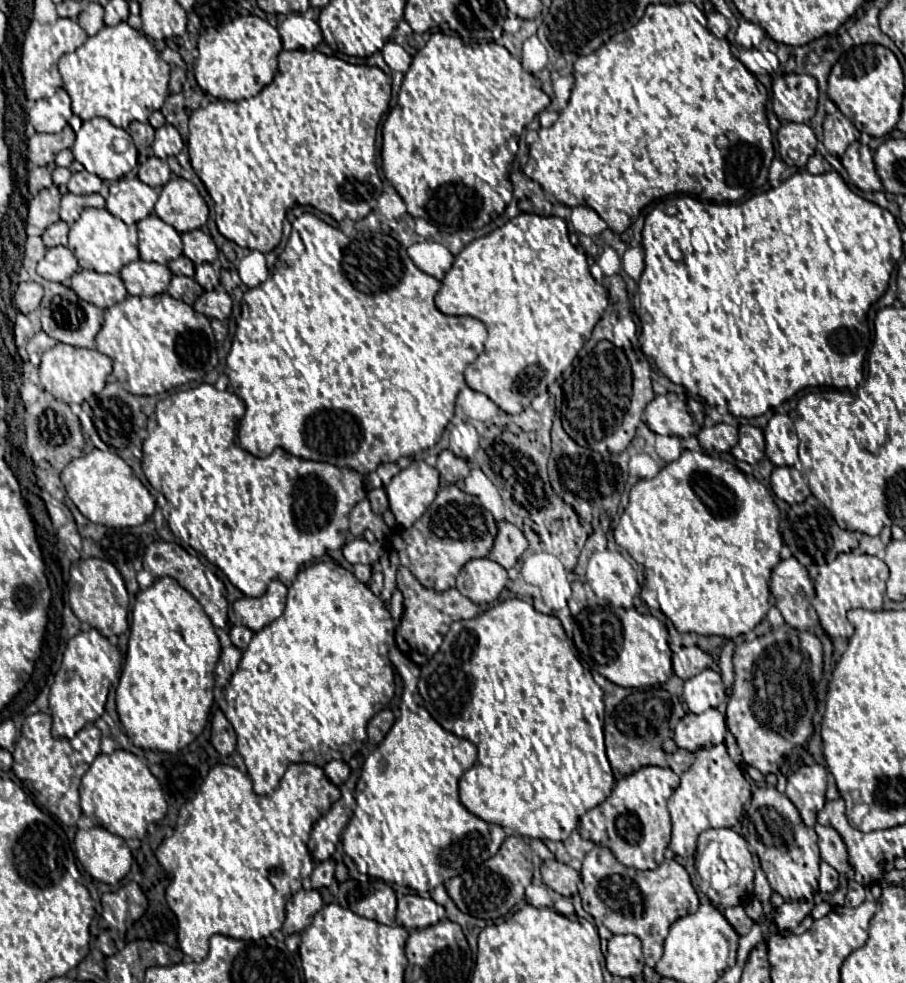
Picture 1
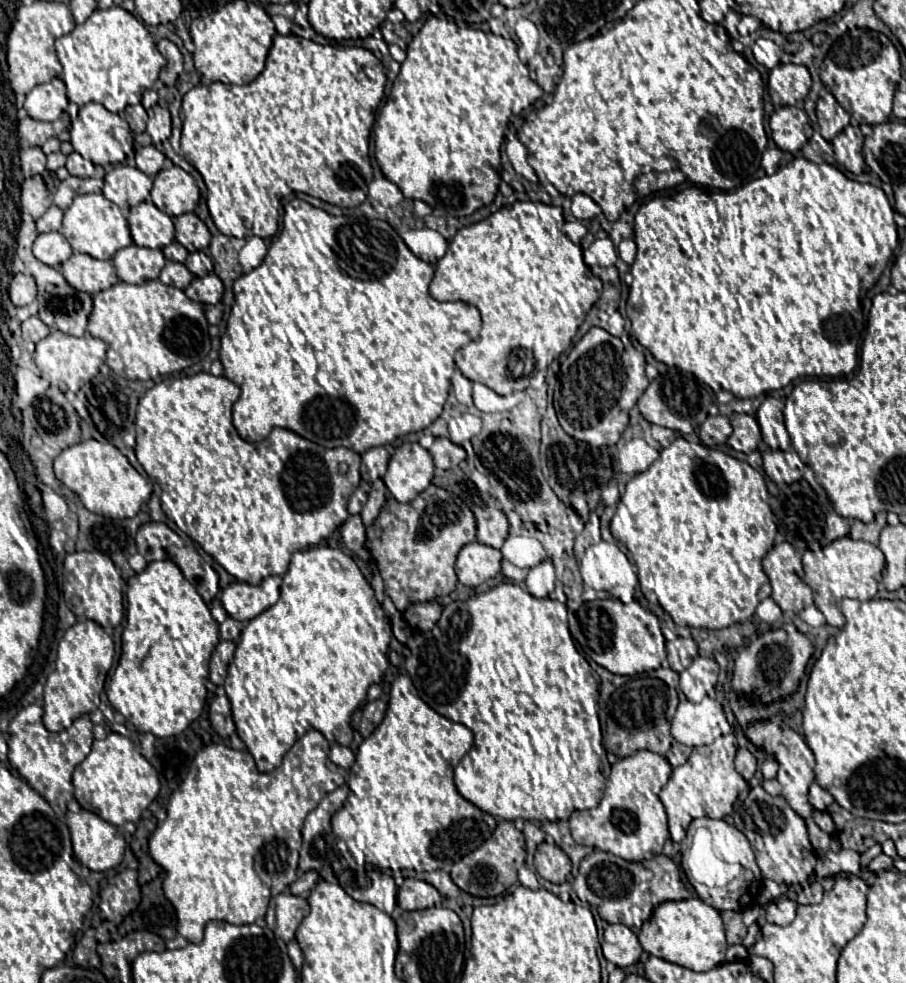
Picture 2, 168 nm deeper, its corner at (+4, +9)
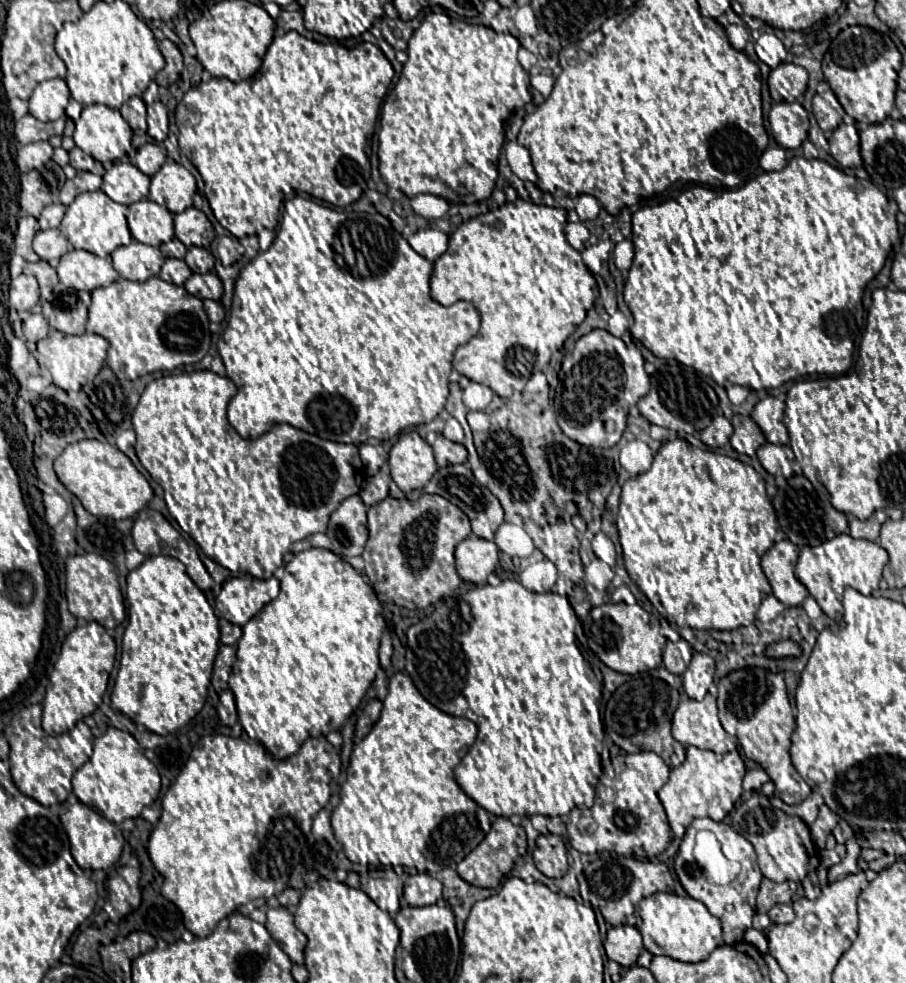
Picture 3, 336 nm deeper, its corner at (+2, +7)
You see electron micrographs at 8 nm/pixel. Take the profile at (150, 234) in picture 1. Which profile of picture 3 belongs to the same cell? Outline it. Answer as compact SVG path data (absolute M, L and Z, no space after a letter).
M140 200L128 206L128 226L138 242L156 248L174 238L172 212L152 200Z

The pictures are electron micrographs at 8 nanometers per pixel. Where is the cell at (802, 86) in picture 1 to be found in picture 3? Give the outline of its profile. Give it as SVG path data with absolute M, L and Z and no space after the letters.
M780 64L768 77L768 88L776 102L794 102L806 92L808 72L796 64Z

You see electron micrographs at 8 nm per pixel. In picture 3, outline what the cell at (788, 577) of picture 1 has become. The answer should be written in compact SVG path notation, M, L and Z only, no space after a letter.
M790 540L776 542L762 556L762 570L772 586L772 594L788 608L802 606L808 590L794 576L794 568L798 562L798 546Z

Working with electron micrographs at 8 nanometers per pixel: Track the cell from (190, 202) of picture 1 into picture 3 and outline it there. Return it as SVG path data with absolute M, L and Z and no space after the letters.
M166 162L154 176L150 184L148 198L156 204L164 204L172 214L184 212L192 206L196 194L194 176L176 162Z

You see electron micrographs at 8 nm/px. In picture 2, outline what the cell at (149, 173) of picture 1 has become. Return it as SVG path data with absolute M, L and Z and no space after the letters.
M146 146L136 152L136 166L150 178L162 170L162 164L164 164L164 154L154 146Z

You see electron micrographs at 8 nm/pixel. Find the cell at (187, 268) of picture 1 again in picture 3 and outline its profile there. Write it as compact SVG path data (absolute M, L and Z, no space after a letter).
M172 238L170 242L162 244L160 250L166 258L178 258L178 260L184 260L184 256L186 256L186 246L184 246L178 238Z

